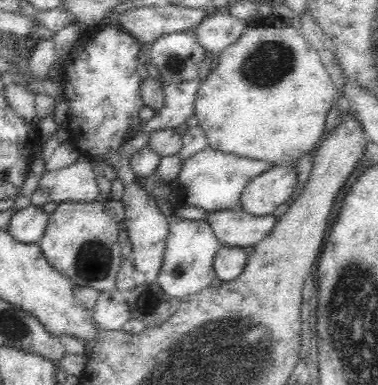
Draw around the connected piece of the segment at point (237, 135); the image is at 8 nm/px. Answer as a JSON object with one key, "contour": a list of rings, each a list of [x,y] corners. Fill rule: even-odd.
{"contour":[[[261,22],[257,26],[250,24],[249,28],[241,33],[233,44],[227,45],[227,48],[223,48],[221,52],[216,54],[215,61],[217,62],[215,70],[200,80],[199,86],[197,86],[195,104],[193,104],[193,115],[198,120],[197,126],[203,129],[209,147],[225,154],[234,154],[234,156],[253,161],[261,160],[271,166],[283,166],[287,163],[296,162],[302,154],[313,151],[317,147],[317,144],[325,136],[323,131],[325,130],[325,116],[327,116],[327,111],[333,106],[333,98],[335,98],[337,88],[331,82],[331,77],[329,77],[329,73],[321,62],[319,53],[304,39],[299,29],[291,28],[291,26],[283,24],[283,22],[281,24],[279,22],[275,22],[275,24]]]}

